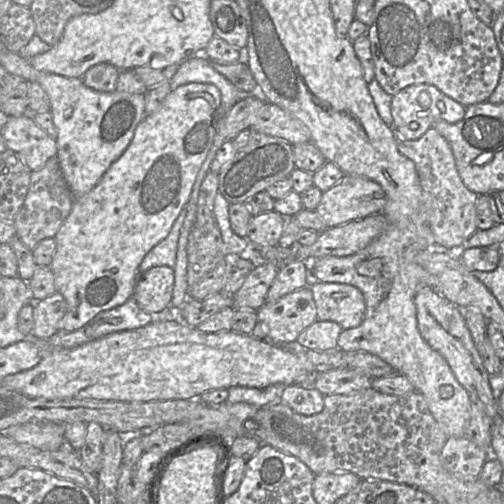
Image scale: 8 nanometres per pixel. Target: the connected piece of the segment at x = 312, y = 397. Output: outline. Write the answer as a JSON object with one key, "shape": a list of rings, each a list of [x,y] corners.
{"shape":[[[293,384],[284,388],[281,402],[298,414],[311,416],[322,411],[324,396],[314,388]]]}

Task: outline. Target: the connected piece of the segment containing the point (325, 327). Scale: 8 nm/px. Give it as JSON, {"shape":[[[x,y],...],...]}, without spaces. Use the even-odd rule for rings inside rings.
{"shape":[[[317,320],[299,334],[296,342],[308,350],[335,349],[342,331],[342,327],[335,322]]]}

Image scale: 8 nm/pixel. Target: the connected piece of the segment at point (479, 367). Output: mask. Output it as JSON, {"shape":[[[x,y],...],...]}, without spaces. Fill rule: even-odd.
{"shape":[[[423,287],[414,297],[417,327],[425,342],[438,352],[448,363],[457,381],[469,392],[471,401],[480,401],[489,418],[499,414],[498,400],[495,399],[487,370],[475,346],[463,314],[456,305],[448,301],[431,287]]]}

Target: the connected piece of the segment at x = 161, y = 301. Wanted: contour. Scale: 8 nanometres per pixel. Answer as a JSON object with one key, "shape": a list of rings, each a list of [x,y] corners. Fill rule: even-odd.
{"shape":[[[168,266],[148,269],[137,280],[132,298],[148,313],[161,313],[171,305],[174,287],[174,270]]]}

